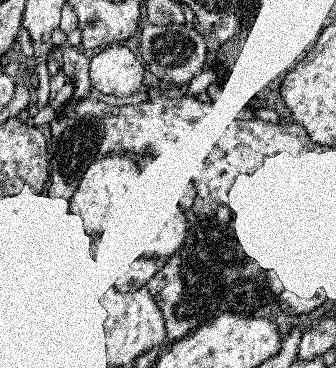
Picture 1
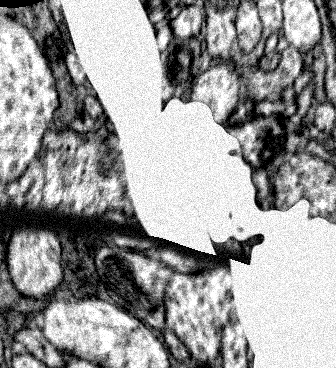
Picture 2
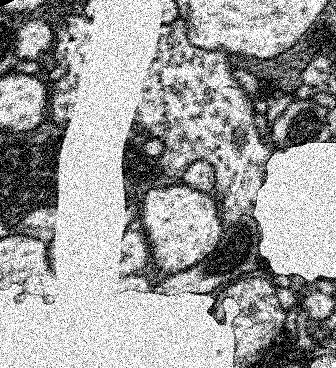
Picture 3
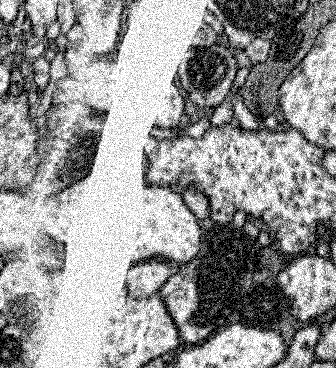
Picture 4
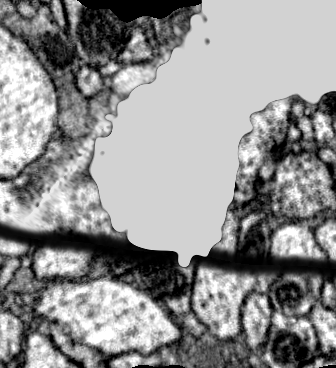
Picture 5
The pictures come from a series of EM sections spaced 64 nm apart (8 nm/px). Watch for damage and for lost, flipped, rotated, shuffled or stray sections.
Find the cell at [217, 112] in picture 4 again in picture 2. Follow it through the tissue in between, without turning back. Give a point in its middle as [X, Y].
[93, 107]

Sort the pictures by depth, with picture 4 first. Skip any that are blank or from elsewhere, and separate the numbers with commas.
4, 1, 3, 2, 5

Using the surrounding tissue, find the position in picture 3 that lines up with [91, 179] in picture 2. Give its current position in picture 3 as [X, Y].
[222, 127]

